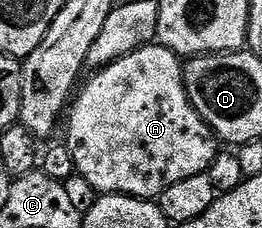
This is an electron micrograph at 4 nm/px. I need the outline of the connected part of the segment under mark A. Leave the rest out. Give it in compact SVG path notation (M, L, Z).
M158 44L143 46L137 52L133 52L116 62L109 63L102 70L94 71L90 77L91 79L87 83L85 83L86 81L82 83L82 86L84 85L83 91L81 91L81 86L78 93L74 95L73 105L70 107L69 117L66 119L66 122L68 122L65 144L75 161L75 169L78 177L85 179L96 192L100 195L128 194L131 198L155 200L158 199L161 192L165 192L165 188L177 184L180 180L189 180L189 176L197 176L198 174L205 174L210 171L216 154L220 153L221 146L211 127L205 124L205 120L201 120L201 116L193 108L193 104L187 95L187 89L183 87L183 62L181 61L180 55Z

